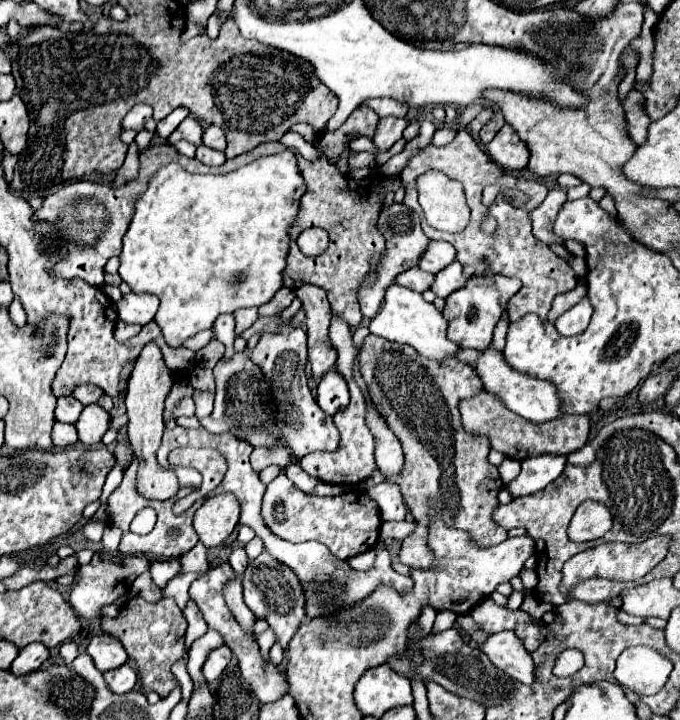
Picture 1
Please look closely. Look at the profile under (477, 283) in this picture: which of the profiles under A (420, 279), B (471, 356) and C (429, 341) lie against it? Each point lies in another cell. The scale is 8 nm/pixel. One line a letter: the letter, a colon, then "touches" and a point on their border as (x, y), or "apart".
A: apart
B: touches (470, 348)
C: touches (446, 329)

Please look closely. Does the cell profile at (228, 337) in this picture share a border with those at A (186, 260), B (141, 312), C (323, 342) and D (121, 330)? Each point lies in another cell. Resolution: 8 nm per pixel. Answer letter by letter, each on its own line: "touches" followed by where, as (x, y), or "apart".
A: touches (217, 318)
B: apart
C: apart
D: apart

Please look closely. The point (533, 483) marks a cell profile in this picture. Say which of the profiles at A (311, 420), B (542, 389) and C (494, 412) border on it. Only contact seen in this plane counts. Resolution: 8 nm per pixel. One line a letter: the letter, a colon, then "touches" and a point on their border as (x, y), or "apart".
A: apart
B: apart
C: touches (543, 454)

